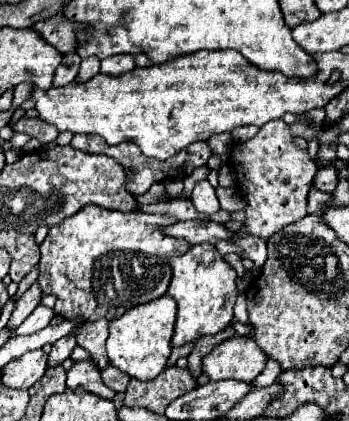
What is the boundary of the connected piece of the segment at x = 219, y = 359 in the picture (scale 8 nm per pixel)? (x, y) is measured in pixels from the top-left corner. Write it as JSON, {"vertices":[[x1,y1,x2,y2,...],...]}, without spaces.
{"vertices":[[234,336,220,342,202,358,202,372,212,380,244,380,252,382,266,366,266,354,252,338]]}

